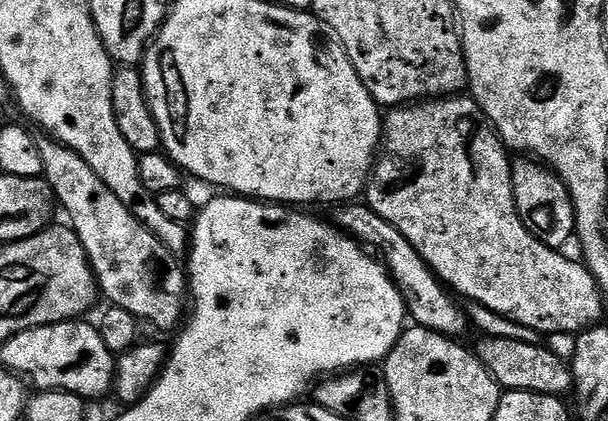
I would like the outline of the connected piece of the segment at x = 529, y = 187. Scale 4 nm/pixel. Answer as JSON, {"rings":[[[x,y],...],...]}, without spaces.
{"rings":[[[517,158],[513,165],[513,197],[519,218],[523,226],[539,242],[549,248],[564,249],[565,243],[575,236],[575,217],[573,214],[573,199],[564,182],[557,177],[552,167],[546,166],[536,158]]]}

